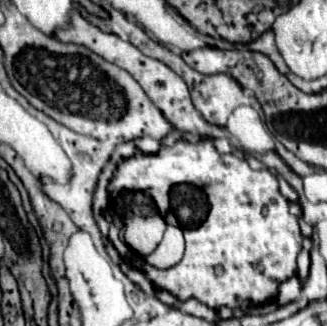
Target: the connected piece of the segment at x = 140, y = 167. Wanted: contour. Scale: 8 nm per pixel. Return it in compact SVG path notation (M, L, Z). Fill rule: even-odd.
M177 140L173 146L167 146L167 148L161 148L157 154L143 154L143 152L137 152L133 158L129 160L123 160L109 184L109 198L111 198L111 204L105 212L105 218L111 222L111 224L117 224L119 220L123 220L123 214L113 214L113 208L129 208L133 212L141 212L141 214L159 214L163 216L163 220L167 224L183 224L183 234L185 234L185 256L181 258L179 264L171 266L171 268L165 268L165 270L159 270L159 268L139 268L157 288L161 290L167 290L169 294L173 294L175 298L179 298L181 302L189 300L189 298L195 298L199 300L201 304L213 308L213 310L219 310L223 306L231 308L231 310L247 310L249 306L261 306L269 300L273 300L279 292L279 284L293 278L297 274L297 256L303 248L303 236L301 236L301 230L299 230L299 220L295 216L289 214L289 200L283 198L283 194L279 192L279 186L277 186L277 178L273 172L269 172L267 168L263 170L253 170L247 160L241 160L233 154L219 154L213 146L211 140L201 140L197 144L191 144L187 140Z

